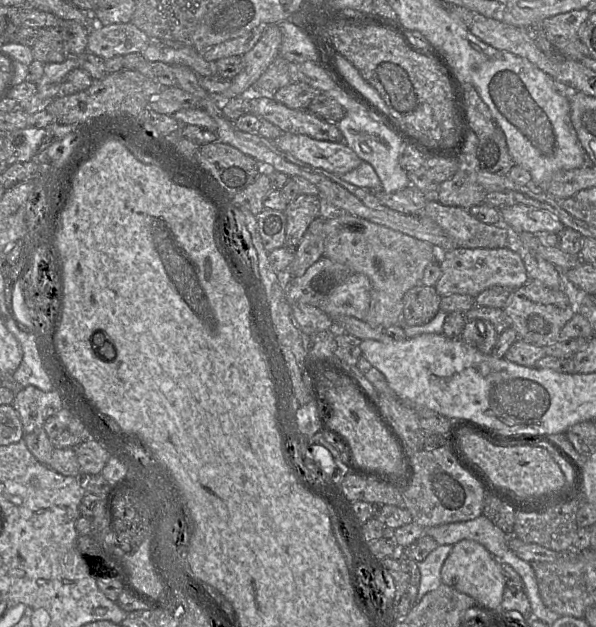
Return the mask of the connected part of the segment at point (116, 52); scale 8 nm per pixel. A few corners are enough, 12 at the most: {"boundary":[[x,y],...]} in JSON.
{"boundary":[[93,21],[87,51],[106,60],[141,53],[149,36],[131,21]]}

